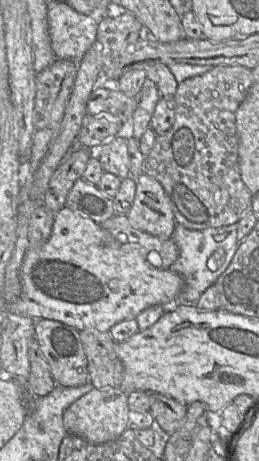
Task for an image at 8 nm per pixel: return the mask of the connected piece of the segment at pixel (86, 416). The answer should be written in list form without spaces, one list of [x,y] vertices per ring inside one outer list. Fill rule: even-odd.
[[[94,388],[68,407],[64,412],[63,421],[70,434],[92,444],[102,444],[115,440],[129,428],[129,412],[127,392],[120,388]]]

